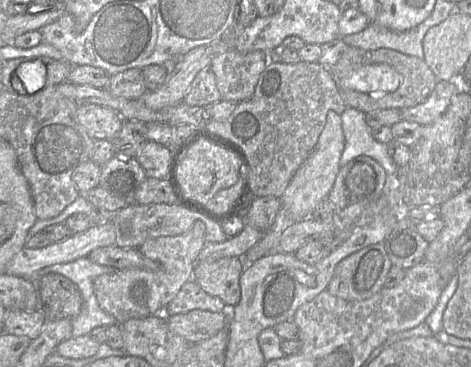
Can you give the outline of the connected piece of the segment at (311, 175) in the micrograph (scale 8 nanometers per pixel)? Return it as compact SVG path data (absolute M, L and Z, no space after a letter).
M329 111L325 127L319 136L314 150L293 175L280 198L281 208L287 212L294 222L311 217L318 204L328 197L340 170L339 161L344 147L345 136L341 117L336 112Z

